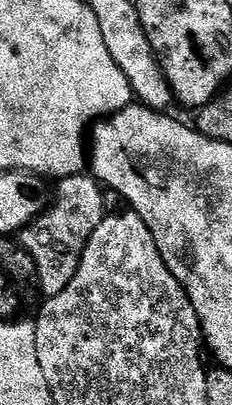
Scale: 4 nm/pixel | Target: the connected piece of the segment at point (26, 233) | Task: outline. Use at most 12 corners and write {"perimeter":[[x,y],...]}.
{"perimeter":[[91,174],[55,184],[18,235],[41,296],[74,281],[104,217]]}

